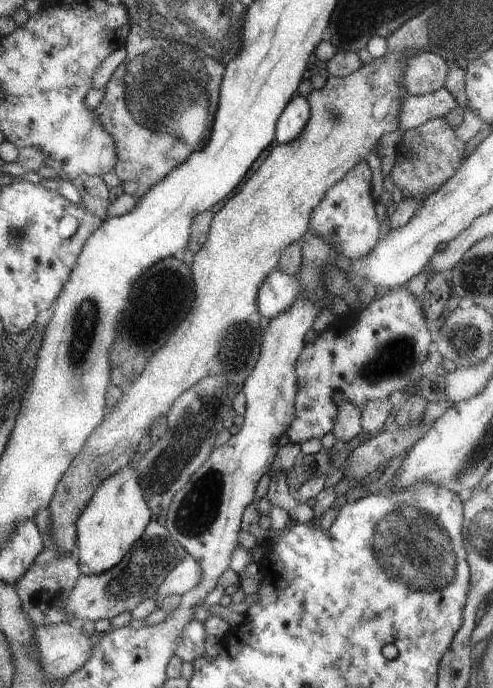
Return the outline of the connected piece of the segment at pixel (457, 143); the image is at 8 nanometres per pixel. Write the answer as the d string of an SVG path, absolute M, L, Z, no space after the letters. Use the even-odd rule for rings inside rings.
M446 117L435 118L421 124L419 127L409 129L395 149L395 162L389 174L394 186L403 192L403 198L424 194L424 199L434 194L451 176L456 174L464 162L464 148L462 142L453 128L448 126Z

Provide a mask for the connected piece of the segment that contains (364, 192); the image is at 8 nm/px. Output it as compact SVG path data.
M367 159L362 160L356 168L346 173L346 176L334 184L324 200L316 206L310 218L309 228L316 232L318 236L324 236L334 248L338 250L338 255L346 256L349 259L362 258L382 237L381 223L376 214L376 204L372 197L372 172Z

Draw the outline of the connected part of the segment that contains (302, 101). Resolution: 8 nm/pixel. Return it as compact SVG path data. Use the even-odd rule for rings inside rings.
M295 95L284 108L276 124L275 137L279 144L288 144L298 138L310 118L311 106L307 97Z

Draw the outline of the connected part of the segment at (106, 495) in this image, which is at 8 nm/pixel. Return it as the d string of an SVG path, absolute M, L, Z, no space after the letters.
M132 464L102 481L77 520L75 556L81 574L100 574L116 566L134 548L152 518Z

